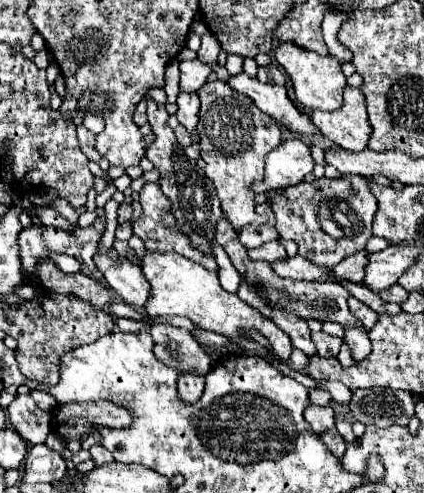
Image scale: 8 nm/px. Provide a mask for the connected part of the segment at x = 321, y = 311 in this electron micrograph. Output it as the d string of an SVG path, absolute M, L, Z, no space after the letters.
M222 215L222 219L216 223L216 241L224 247L224 251L228 253L228 257L232 259L234 267L238 269L240 275L244 275L248 281L256 281L256 285L260 285L262 295L268 299L270 305L280 307L282 311L292 311L296 315L300 315L302 319L318 319L318 321L332 321L340 323L342 327L362 327L362 323L350 313L346 299L350 297L350 293L346 291L346 287L336 285L336 283L312 283L312 281L288 281L288 279L280 279L268 263L264 261L252 261L246 253L246 247L238 241L238 235L234 231L234 227L228 223L228 219Z

